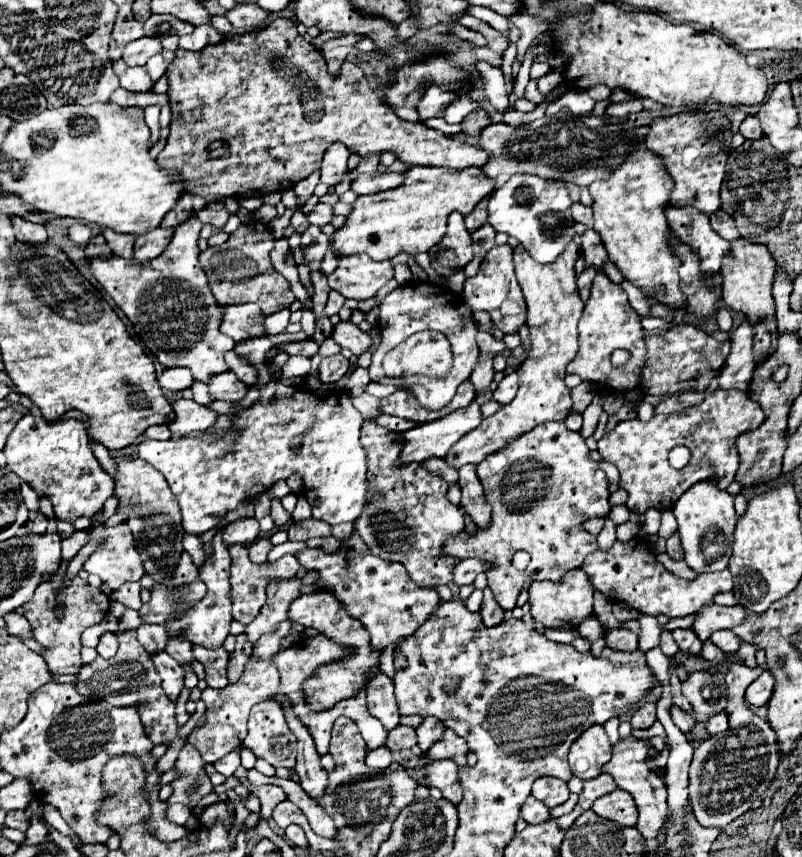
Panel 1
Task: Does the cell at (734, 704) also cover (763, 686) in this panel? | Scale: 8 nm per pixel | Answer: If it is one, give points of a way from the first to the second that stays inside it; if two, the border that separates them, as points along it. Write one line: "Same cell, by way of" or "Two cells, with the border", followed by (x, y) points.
Two cells, with the border (748, 705), (744, 697), (746, 689), (749, 687), (749, 684), (751, 684), (753, 680), (756, 680), (765, 670)

